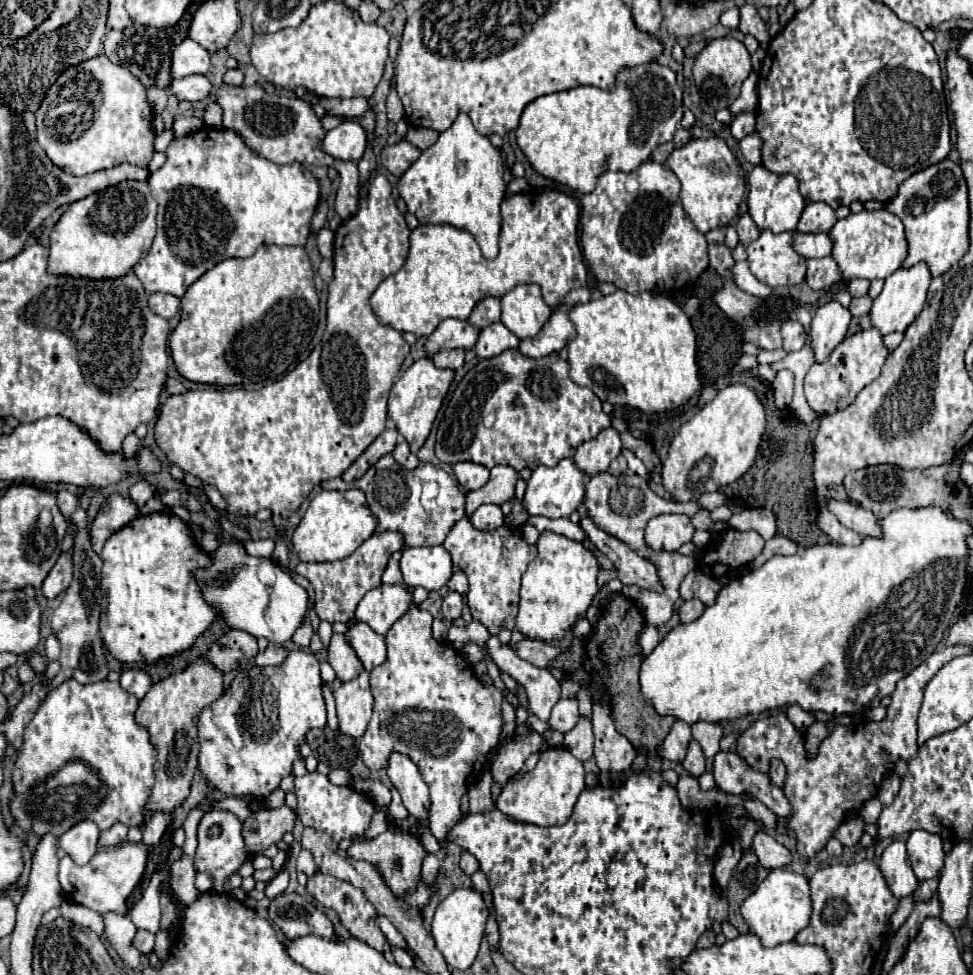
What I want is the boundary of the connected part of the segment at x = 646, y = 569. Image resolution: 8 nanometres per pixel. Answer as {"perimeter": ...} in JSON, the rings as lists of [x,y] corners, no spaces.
{"perimeter":[[[583,516],[579,526],[583,528],[583,532],[587,534],[587,538],[593,542],[593,546],[597,550],[601,550],[615,566],[617,566],[617,574],[623,586],[639,586],[643,590],[661,590],[661,582],[657,578],[657,568],[647,562],[645,558],[637,556],[625,542],[617,540],[615,536],[607,534],[605,530],[601,530],[591,516]]]}

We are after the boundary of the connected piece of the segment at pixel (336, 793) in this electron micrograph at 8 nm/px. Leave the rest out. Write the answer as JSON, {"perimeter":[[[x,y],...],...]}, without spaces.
{"perimeter":[[[319,772],[295,778],[295,794],[297,794],[297,814],[303,822],[303,826],[323,830],[333,840],[361,836],[365,832],[365,828],[369,826],[369,820],[373,814],[373,802],[365,794],[361,794],[349,786],[331,784],[327,780],[327,776],[319,774]]]}

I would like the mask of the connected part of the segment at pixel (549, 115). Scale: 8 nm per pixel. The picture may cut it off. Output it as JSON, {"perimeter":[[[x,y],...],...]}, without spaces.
{"perimeter":[[[657,62],[625,68],[613,92],[579,86],[533,100],[521,114],[517,144],[545,178],[589,194],[605,170],[633,172],[651,152],[673,138],[683,118],[683,92],[673,70]]]}

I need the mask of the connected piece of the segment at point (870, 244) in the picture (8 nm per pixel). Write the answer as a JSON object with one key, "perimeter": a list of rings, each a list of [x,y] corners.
{"perimeter":[[[861,210],[859,214],[849,214],[831,228],[833,252],[831,256],[841,268],[845,280],[853,278],[887,278],[895,270],[899,270],[907,258],[907,236],[901,220],[889,210]]]}

